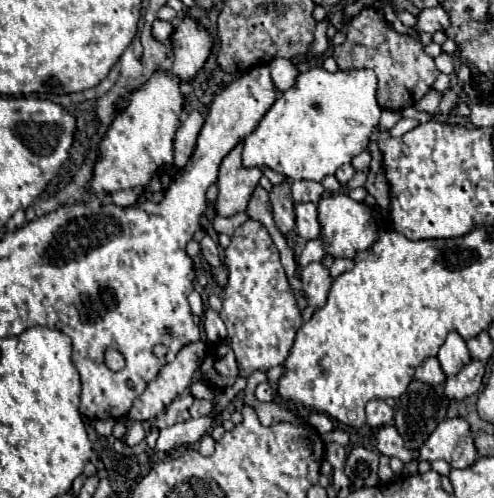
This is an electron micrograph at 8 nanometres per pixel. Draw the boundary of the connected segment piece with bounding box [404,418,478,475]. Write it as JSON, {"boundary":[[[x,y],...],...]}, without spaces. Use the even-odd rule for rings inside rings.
{"boundary":[[[450,418],[436,426],[419,450],[420,458],[405,465],[404,473],[416,474],[421,461],[446,460],[454,468],[466,468],[476,460],[470,426],[462,418]]]}

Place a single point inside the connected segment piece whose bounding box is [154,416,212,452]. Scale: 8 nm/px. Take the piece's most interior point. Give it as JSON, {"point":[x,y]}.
{"point":[191,431]}

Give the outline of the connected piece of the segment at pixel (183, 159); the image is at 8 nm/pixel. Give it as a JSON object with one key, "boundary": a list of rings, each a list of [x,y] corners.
{"boundary":[[[194,110],[178,126],[176,136],[174,136],[174,166],[176,168],[184,168],[186,162],[188,162],[188,158],[192,156],[194,146],[196,146],[196,138],[198,138],[198,132],[202,130],[202,124],[204,124],[202,114]]]}

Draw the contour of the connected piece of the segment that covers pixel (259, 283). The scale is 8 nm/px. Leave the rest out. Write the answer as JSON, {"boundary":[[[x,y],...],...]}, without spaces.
{"boundary":[[[246,220],[232,234],[232,242],[224,250],[224,264],[228,282],[224,286],[224,306],[220,316],[228,328],[240,374],[250,376],[254,370],[270,370],[282,364],[288,358],[302,320],[268,230],[256,220]]]}

